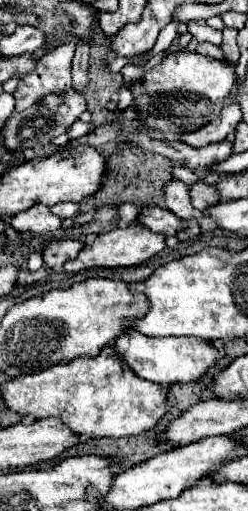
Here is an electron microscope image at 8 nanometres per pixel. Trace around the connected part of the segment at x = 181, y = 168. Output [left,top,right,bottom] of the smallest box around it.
[128,131,232,187]

